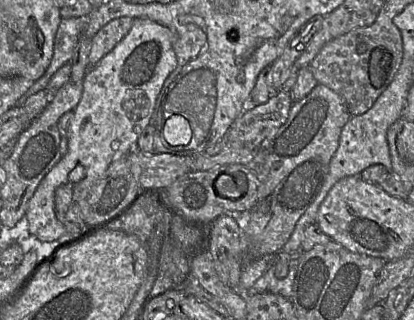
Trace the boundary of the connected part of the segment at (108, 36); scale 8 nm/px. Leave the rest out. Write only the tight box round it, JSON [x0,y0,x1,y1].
[90,18,135,68]

